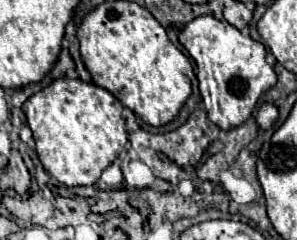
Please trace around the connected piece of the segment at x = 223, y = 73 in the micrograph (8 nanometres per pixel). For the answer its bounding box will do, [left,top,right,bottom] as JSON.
[178,16,276,130]

